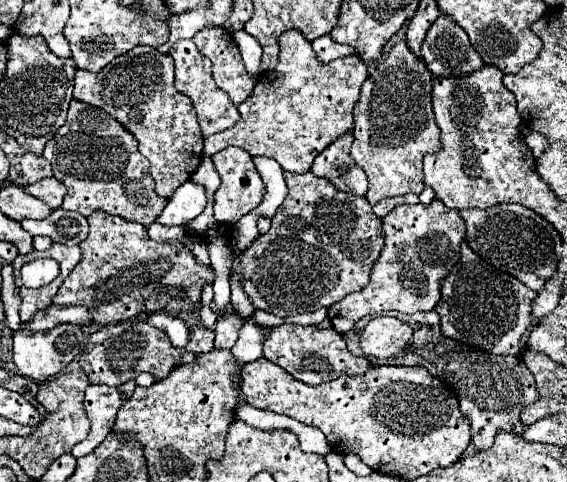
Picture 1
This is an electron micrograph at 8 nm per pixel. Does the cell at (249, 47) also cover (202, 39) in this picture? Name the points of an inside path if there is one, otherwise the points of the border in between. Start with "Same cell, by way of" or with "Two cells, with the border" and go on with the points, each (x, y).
Two cells, with the border (232, 34), (232, 37), (234, 38), (234, 41), (236, 42), (238, 49), (240, 50), (246, 71), (250, 75), (257, 77)

